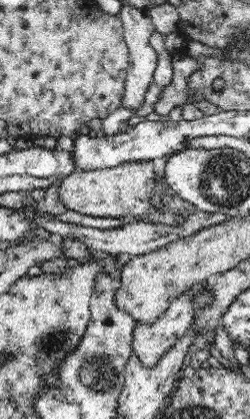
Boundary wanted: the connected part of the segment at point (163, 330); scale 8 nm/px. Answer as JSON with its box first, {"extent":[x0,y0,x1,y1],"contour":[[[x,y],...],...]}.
{"extent":[132,292,194,368],"contour":[[[192,292],[181,294],[154,324],[135,323],[132,354],[146,368],[152,368],[191,329],[194,317]]]}

